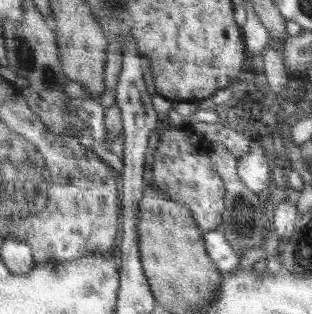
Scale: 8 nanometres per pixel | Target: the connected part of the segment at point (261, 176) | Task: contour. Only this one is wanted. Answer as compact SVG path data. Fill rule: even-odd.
M253 140L251 152L236 160L237 175L247 189L260 196L271 190L271 170L269 170L266 153L258 140Z

